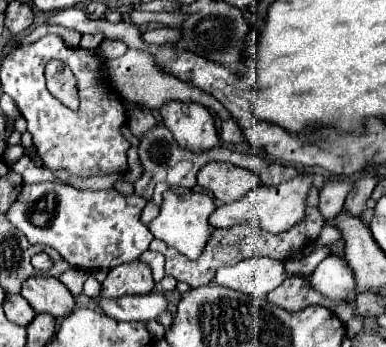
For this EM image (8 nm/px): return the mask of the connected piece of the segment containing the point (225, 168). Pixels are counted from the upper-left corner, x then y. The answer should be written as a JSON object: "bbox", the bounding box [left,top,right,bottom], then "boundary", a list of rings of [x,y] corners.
{"bbox":[197,163,259,203],"boundary":[[[207,163],[197,173],[197,185],[213,193],[221,203],[231,203],[259,185],[255,173],[231,163]]]}

